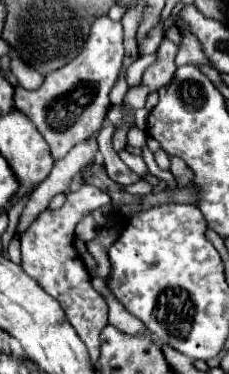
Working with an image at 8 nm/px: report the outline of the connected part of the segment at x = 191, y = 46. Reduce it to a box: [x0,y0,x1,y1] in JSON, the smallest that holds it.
[176,29,210,67]

